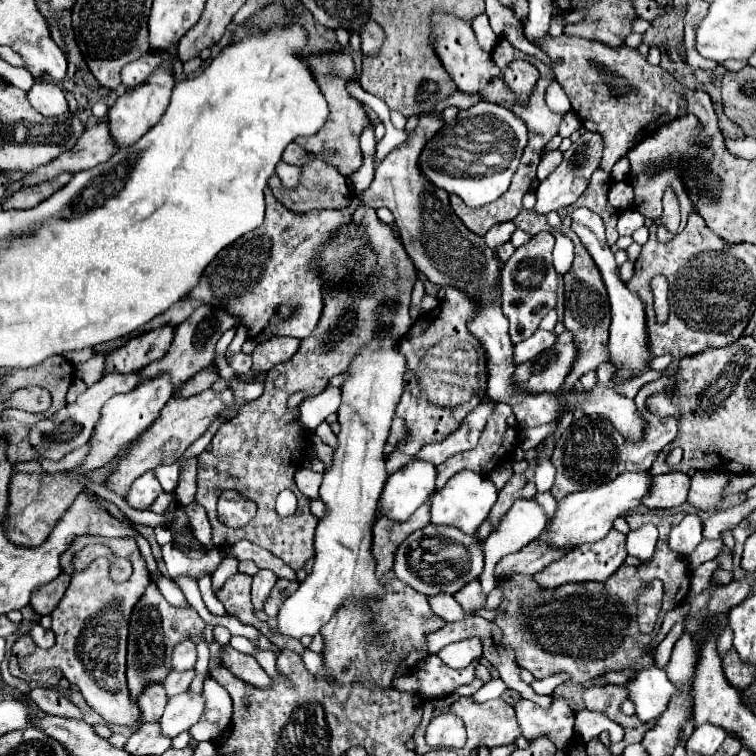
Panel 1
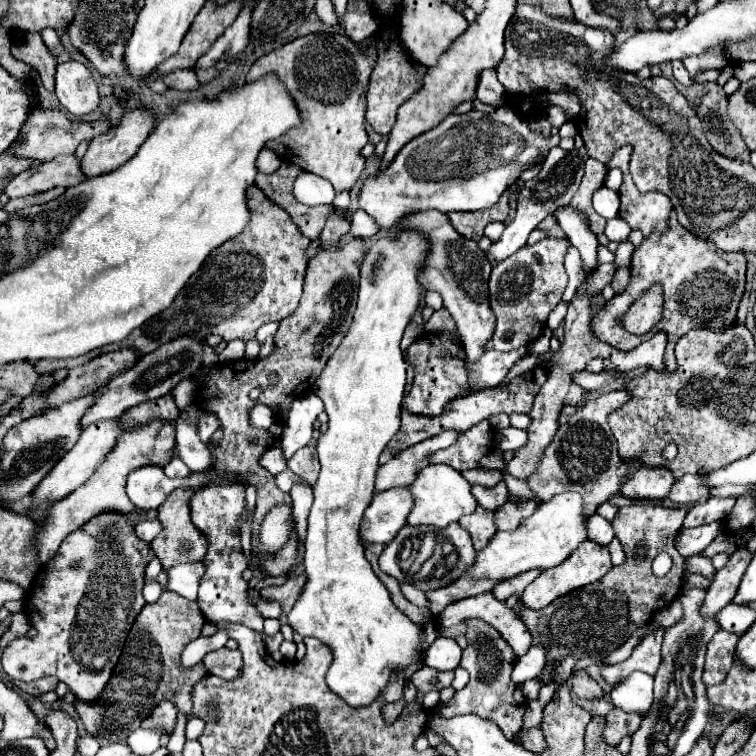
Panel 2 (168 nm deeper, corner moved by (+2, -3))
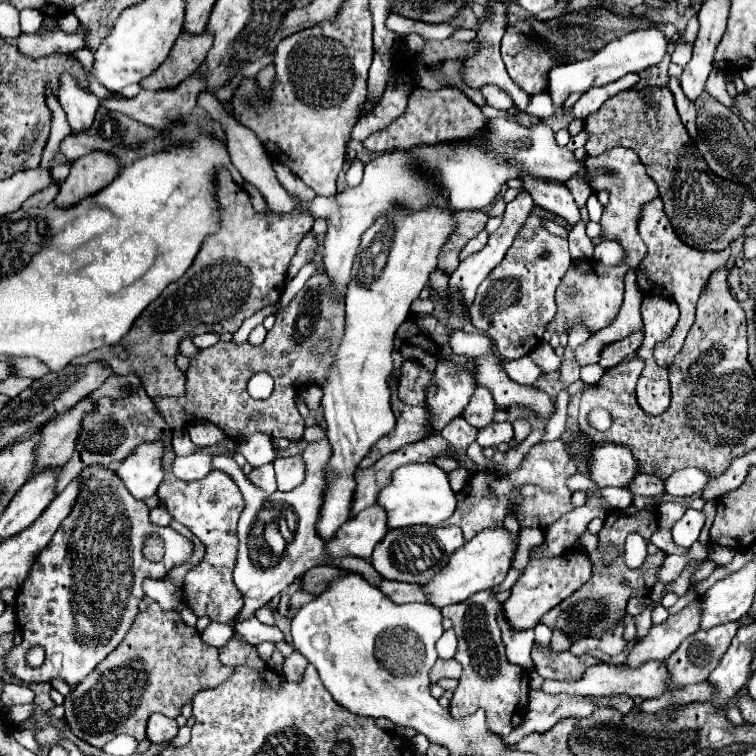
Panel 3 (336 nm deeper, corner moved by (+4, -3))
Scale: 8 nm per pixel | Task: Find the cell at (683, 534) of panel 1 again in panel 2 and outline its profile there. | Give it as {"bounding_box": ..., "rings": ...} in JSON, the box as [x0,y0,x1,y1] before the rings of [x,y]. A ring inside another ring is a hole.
{"bounding_box":[684,498,736,528],"rings":[[[710,498],[688,510],[684,518],[684,528],[696,528],[710,522],[720,522],[734,508],[736,498]]]}

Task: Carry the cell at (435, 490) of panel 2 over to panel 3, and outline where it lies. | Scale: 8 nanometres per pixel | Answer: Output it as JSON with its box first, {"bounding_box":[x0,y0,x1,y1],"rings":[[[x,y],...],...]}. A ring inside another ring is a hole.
{"bounding_box":[378,462,458,528],"rings":[[[422,462],[396,468],[392,474],[392,482],[380,492],[378,504],[388,512],[388,528],[406,528],[416,524],[438,526],[454,514],[458,498],[450,488],[448,474],[434,462]]]}

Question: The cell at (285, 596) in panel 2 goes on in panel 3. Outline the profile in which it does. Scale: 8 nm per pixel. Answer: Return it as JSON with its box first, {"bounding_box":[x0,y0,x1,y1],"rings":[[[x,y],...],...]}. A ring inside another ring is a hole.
{"bounding_box":[300,566,340,596],"rings":[[[318,566],[318,568],[312,568],[310,572],[306,572],[302,576],[302,582],[300,582],[300,590],[302,592],[308,592],[312,596],[318,596],[318,592],[322,592],[322,588],[334,578],[338,576],[340,570],[338,568],[332,568],[332,566]]]}

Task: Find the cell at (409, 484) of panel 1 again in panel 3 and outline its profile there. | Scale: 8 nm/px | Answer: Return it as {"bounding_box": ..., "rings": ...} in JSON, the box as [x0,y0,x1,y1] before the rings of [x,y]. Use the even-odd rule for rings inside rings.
{"bounding_box":[326,504,388,558],"rings":[[[378,504],[358,512],[338,530],[338,536],[326,544],[330,556],[360,556],[370,558],[372,550],[388,532],[386,510]]]}

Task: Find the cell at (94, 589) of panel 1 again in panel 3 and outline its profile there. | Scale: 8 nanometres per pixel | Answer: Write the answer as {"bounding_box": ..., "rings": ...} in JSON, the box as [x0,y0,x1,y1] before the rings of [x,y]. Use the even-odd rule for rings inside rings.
{"bounding_box":[4,466,194,686],"rings":[[[102,466],[86,468],[86,472],[82,472],[82,478],[86,480],[86,484],[82,488],[82,496],[78,498],[78,504],[74,506],[74,512],[70,512],[70,516],[62,522],[62,528],[58,528],[58,532],[54,534],[52,542],[40,552],[34,568],[30,570],[30,576],[20,586],[14,602],[18,628],[22,630],[22,642],[14,644],[6,652],[4,664],[12,676],[20,678],[26,684],[62,678],[70,686],[78,686],[122,642],[122,638],[130,630],[134,616],[138,614],[138,604],[144,598],[142,580],[146,576],[162,578],[168,570],[188,562],[194,552],[194,544],[182,534],[178,536],[176,530],[154,526],[148,518],[146,504],[130,496],[122,480],[118,480],[112,470]],[[150,536],[164,538],[166,554],[162,562],[150,562],[142,552]],[[166,536],[174,536],[170,540],[172,544],[166,544]],[[34,644],[40,644],[46,652],[46,660],[40,668],[30,668],[24,662],[26,650]]]}

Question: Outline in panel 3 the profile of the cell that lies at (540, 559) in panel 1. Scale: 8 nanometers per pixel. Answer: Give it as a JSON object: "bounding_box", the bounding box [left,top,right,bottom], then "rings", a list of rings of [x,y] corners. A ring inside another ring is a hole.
{"bounding_box":[380,580,426,604],"rings":[[[384,580],[380,584],[380,590],[394,602],[404,604],[404,602],[426,602],[426,592],[420,584],[408,584],[408,582],[390,582]]]}

